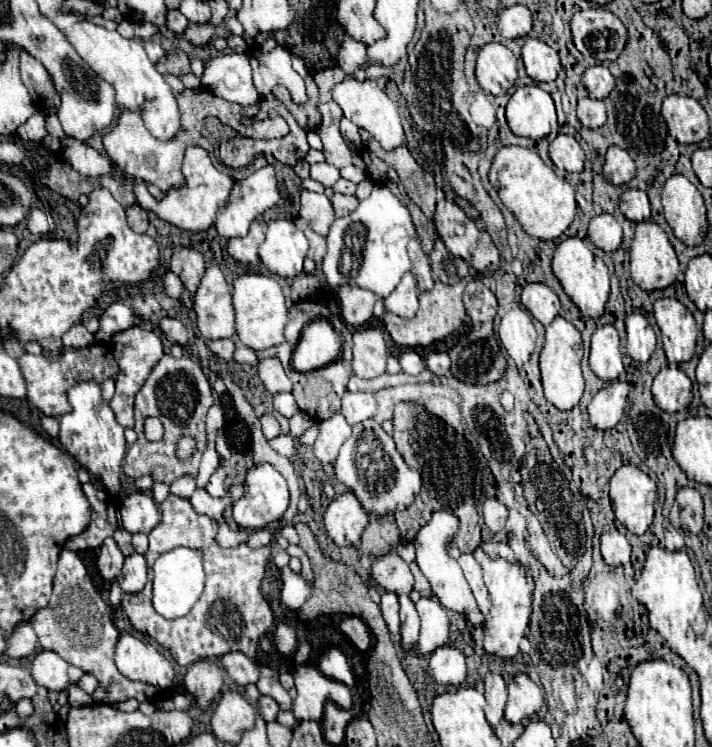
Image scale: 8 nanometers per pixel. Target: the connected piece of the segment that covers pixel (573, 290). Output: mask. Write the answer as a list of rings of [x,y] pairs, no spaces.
[[[572,237],[572,239],[564,239],[554,253],[552,259],[552,271],[558,277],[558,281],[562,283],[564,291],[570,295],[570,299],[580,307],[582,315],[586,317],[598,317],[604,313],[604,305],[608,301],[608,293],[610,293],[610,281],[608,281],[608,267],[604,265],[604,261],[600,257],[596,257],[588,245],[582,243],[582,239]]]

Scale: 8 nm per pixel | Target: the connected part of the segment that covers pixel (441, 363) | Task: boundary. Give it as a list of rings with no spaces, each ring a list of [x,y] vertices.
[[[432,353],[428,359],[428,369],[434,373],[434,375],[446,375],[450,371],[450,357],[448,353]]]

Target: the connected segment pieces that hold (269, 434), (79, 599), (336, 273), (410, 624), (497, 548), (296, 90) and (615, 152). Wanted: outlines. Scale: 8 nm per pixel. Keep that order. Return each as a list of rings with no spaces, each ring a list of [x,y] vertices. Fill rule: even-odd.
[[[262,415],[260,423],[262,423],[262,431],[264,431],[266,439],[276,439],[282,433],[280,423],[278,423],[278,419],[274,415]]]
[[[62,549],[58,559],[56,579],[54,579],[54,593],[50,597],[50,603],[32,617],[32,627],[38,635],[40,647],[56,651],[70,665],[78,665],[82,671],[92,673],[100,681],[100,687],[94,693],[94,701],[100,703],[100,697],[102,701],[108,701],[108,703],[124,701],[128,697],[134,697],[138,701],[156,701],[158,695],[162,693],[160,687],[130,681],[122,677],[120,671],[116,669],[114,653],[116,653],[116,643],[120,639],[120,633],[110,619],[108,605],[102,601],[100,593],[96,591],[76,551]]]
[[[376,185],[368,199],[360,201],[358,209],[352,211],[346,217],[340,217],[332,223],[326,239],[328,239],[328,251],[322,261],[322,271],[326,275],[326,281],[330,287],[340,285],[356,285],[370,289],[378,297],[386,297],[394,291],[394,287],[400,283],[402,275],[410,271],[410,259],[406,253],[406,245],[410,237],[414,235],[414,225],[408,209],[384,187]],[[354,223],[354,227],[366,227],[364,233],[360,231],[360,247],[352,249],[346,245],[344,237],[348,227]],[[342,261],[352,261],[352,267],[342,267]]]
[[[398,595],[398,599],[400,599],[400,621],[402,621],[400,645],[408,651],[416,645],[418,631],[420,631],[420,619],[418,619],[418,611],[408,595]]]
[[[482,541],[482,545],[480,545],[492,559],[494,557],[504,557],[504,559],[508,559],[508,561],[516,561],[514,559],[514,553],[512,553],[512,549],[508,547],[508,545],[504,545],[504,543],[496,543],[496,541]]]
[[[250,47],[246,55],[252,67],[252,81],[258,95],[268,95],[274,85],[284,85],[296,103],[306,103],[304,81],[292,69],[290,51],[286,47],[276,47],[270,53],[264,53],[260,47]]]
[[[612,145],[612,147],[608,149],[608,153],[606,153],[604,177],[606,177],[612,185],[624,185],[624,183],[632,181],[634,175],[636,175],[636,165],[634,165],[632,157],[628,155],[628,151]]]

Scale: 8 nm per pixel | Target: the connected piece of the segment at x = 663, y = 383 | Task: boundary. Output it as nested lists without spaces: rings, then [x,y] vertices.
[[[672,363],[660,369],[660,373],[654,377],[652,395],[662,411],[684,411],[692,401],[692,381],[678,365]]]

